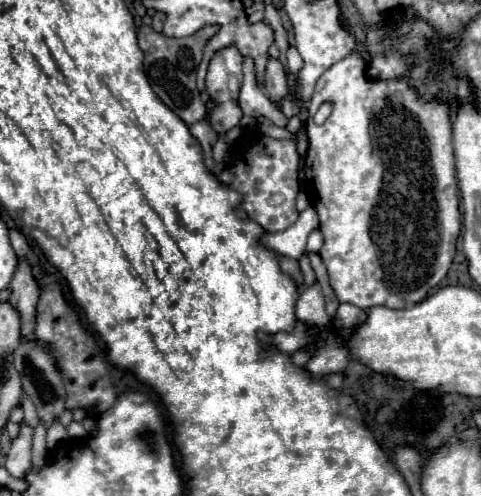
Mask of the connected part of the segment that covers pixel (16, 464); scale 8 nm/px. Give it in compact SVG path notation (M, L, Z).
M20 423L20 435L18 435L18 439L12 441L12 447L6 455L6 471L14 479L26 477L26 473L32 465L30 453L32 453L32 429L26 427L24 423Z

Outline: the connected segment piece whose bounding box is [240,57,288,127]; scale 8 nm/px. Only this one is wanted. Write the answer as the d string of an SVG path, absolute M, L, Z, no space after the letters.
M248 57L244 59L244 85L240 91L240 107L242 107L244 115L266 117L272 123L276 123L278 127L286 127L286 123L288 123L284 113L274 103L268 101L268 97L264 95L262 89L258 89L256 77L254 77L254 63Z

